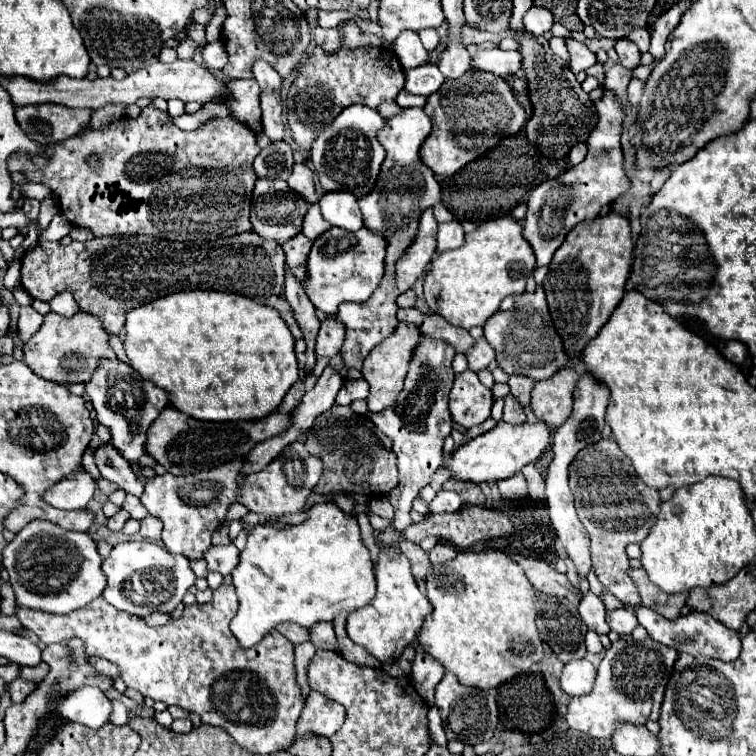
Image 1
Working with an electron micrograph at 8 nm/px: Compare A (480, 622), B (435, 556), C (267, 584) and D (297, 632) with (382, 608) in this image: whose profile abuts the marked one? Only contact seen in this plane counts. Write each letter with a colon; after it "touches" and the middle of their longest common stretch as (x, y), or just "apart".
A: touches (425, 617)
B: apart
C: touches (373, 595)
D: apart

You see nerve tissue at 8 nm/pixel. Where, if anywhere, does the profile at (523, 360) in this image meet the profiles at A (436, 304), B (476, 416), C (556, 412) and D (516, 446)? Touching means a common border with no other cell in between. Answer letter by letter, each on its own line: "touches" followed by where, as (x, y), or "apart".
A: touches (490, 316)
B: apart
C: touches (551, 375)
D: apart

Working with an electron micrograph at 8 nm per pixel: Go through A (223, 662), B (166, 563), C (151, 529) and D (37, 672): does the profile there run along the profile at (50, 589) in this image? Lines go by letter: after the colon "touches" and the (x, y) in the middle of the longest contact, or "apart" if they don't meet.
A: touches (58, 614)
B: touches (104, 575)
C: apart
D: apart

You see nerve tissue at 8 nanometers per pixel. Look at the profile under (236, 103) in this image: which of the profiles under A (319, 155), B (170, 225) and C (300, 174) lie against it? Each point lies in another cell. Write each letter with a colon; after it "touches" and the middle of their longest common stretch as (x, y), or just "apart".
A: apart
B: touches (243, 124)
C: apart

